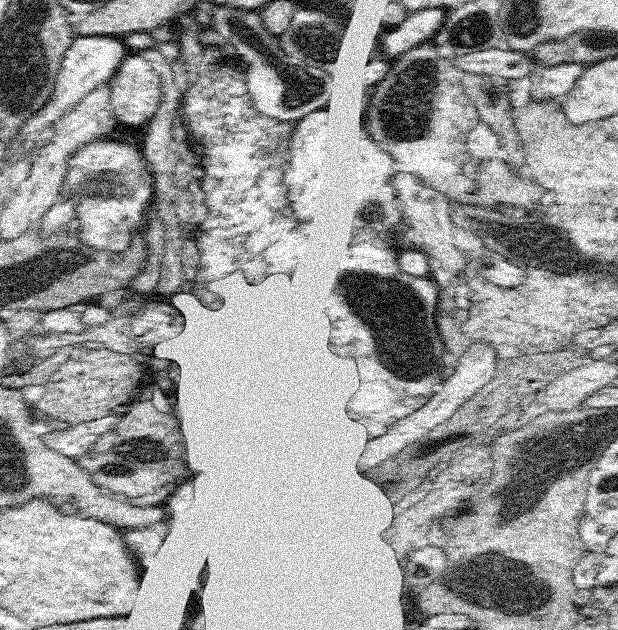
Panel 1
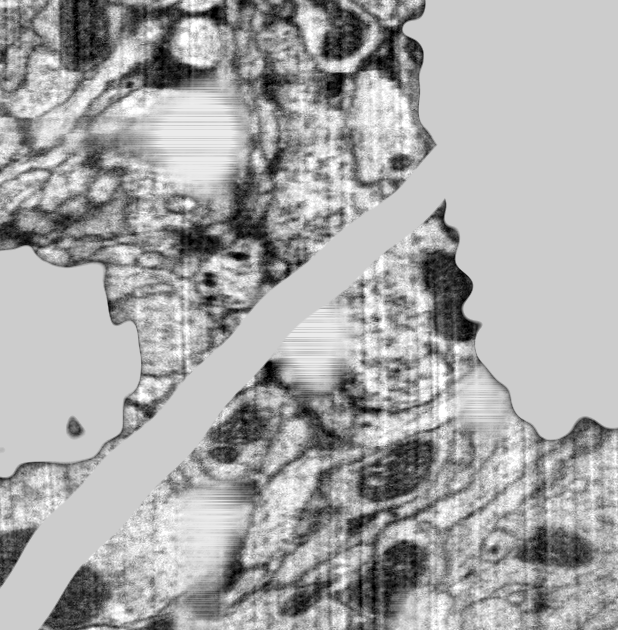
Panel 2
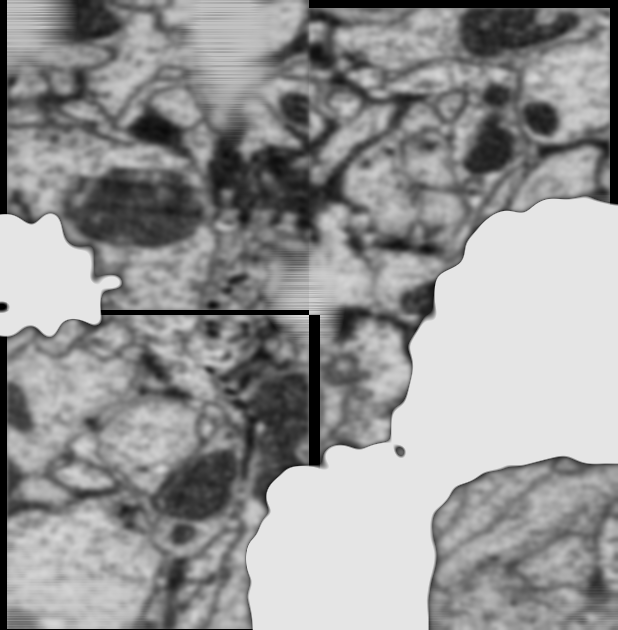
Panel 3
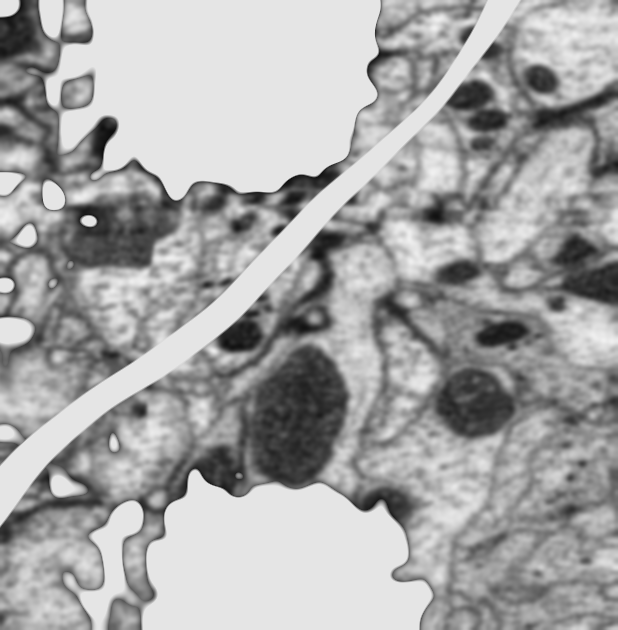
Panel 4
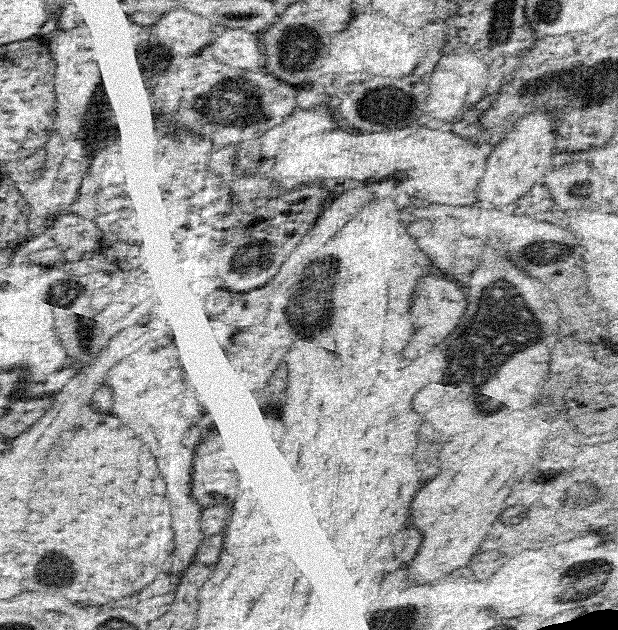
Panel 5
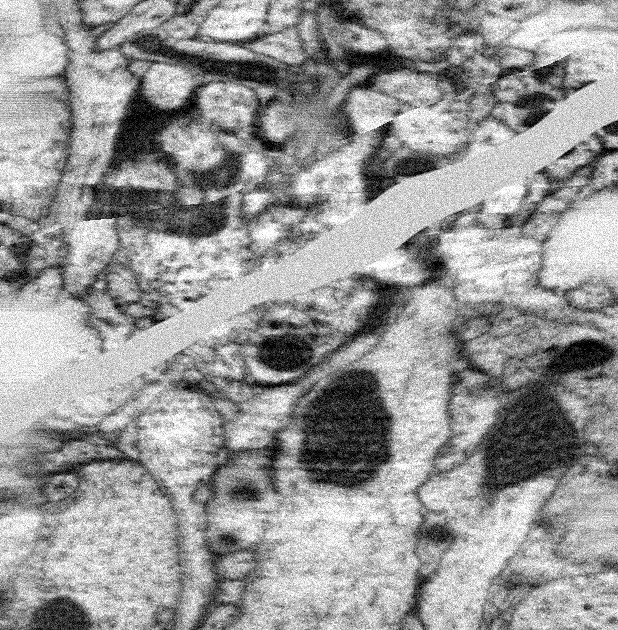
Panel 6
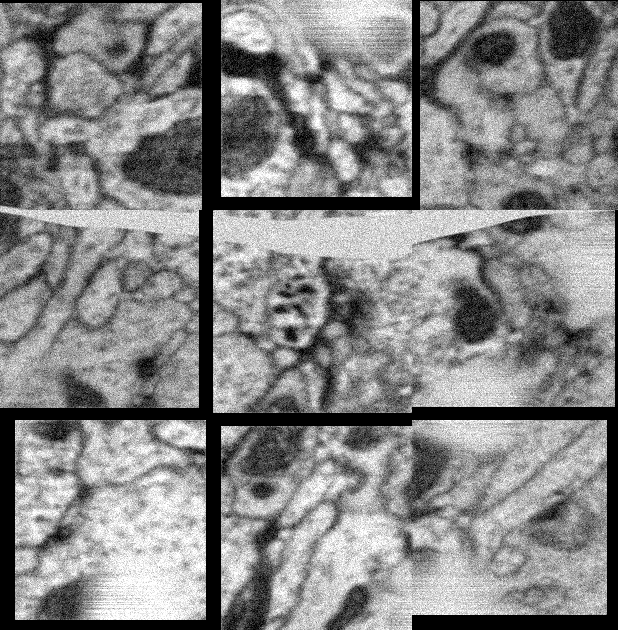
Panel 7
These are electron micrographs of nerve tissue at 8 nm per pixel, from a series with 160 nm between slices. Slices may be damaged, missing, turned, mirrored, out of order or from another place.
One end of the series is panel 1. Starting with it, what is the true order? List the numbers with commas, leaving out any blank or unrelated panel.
1, 2, 7, 3, 4, 6, 5

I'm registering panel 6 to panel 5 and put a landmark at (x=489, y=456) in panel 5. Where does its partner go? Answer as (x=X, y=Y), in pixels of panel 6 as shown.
(x=479, y=559)

